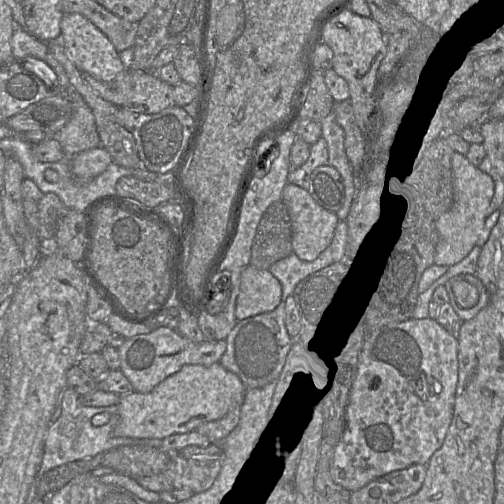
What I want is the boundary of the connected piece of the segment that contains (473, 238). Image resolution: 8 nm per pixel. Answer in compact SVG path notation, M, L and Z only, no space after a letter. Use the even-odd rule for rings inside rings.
M457 151L451 157L454 201L451 209L436 221L439 240L436 246L434 264L452 266L464 259L476 245L486 220L486 210L494 195L492 177L469 162Z

